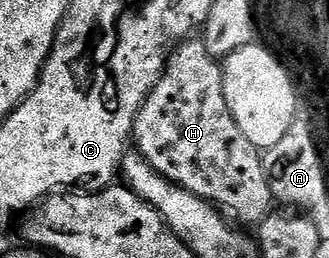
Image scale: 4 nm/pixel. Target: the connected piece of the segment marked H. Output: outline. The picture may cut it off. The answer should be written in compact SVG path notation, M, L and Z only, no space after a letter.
M187 39L177 44L169 56L164 73L136 119L134 148L155 172L182 190L213 204L220 215L233 225L259 226L273 211L272 184L268 180L261 149L256 148L242 130L238 130L238 122L234 122L234 114L230 114L230 106L226 102L224 69L210 55L203 39Z

